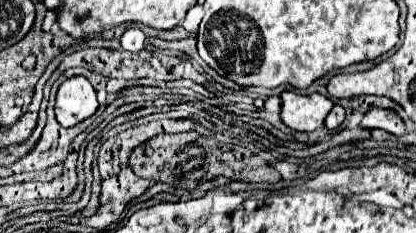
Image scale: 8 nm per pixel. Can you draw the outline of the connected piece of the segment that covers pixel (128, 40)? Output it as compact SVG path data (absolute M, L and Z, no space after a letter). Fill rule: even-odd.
M128 28L120 38L122 48L128 50L128 52L144 50L144 40L146 40L146 36L144 36L144 32L140 28Z

